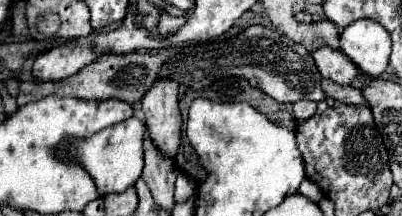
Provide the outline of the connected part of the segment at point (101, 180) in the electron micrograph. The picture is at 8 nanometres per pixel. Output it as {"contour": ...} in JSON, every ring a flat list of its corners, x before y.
{"contour":[[131,117,123,123,111,125,103,131,95,133,93,137,89,137,85,141,75,141,75,145,69,145,69,153,71,155,75,153,79,163,89,171,89,175,93,177,101,197,105,197,109,193,123,193,125,189,135,185,135,181,141,177,143,131,145,131,145,123,137,117]]}

